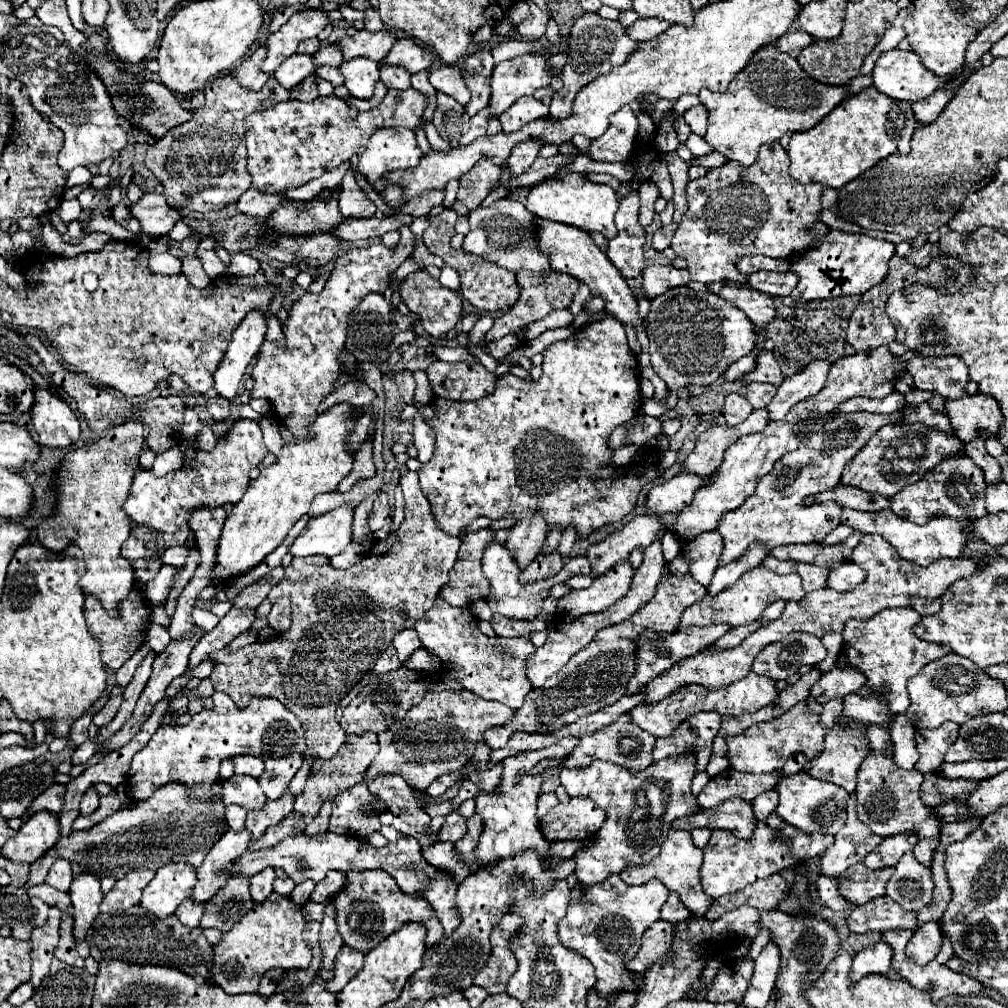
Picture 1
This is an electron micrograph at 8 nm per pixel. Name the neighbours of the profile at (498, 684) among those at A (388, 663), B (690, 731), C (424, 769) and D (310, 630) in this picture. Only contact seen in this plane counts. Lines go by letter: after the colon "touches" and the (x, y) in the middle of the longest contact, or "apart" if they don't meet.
A: apart
B: apart
C: touches (476, 693)
D: touches (425, 612)

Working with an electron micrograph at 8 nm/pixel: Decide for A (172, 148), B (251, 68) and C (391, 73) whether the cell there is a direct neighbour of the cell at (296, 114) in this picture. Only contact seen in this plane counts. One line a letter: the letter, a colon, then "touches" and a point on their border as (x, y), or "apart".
A: touches (244, 136)
B: apart
C: touches (398, 89)

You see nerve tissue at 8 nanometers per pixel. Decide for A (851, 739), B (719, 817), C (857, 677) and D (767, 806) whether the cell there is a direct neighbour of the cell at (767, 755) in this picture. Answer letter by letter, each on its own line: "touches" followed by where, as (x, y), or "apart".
A: touches (820, 753)
B: apart
C: touches (816, 701)
D: apart

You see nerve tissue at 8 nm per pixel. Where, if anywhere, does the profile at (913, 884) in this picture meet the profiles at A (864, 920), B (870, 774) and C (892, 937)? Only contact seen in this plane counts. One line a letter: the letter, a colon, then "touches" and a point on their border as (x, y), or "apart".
A: touches (899, 904)
B: touches (920, 861)
C: apart

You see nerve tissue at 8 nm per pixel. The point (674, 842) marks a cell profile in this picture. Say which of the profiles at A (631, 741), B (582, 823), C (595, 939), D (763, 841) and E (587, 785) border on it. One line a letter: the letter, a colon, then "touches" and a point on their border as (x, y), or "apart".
A: apart
B: apart
C: touches (645, 883)
D: touches (700, 877)
E: touches (652, 859)

